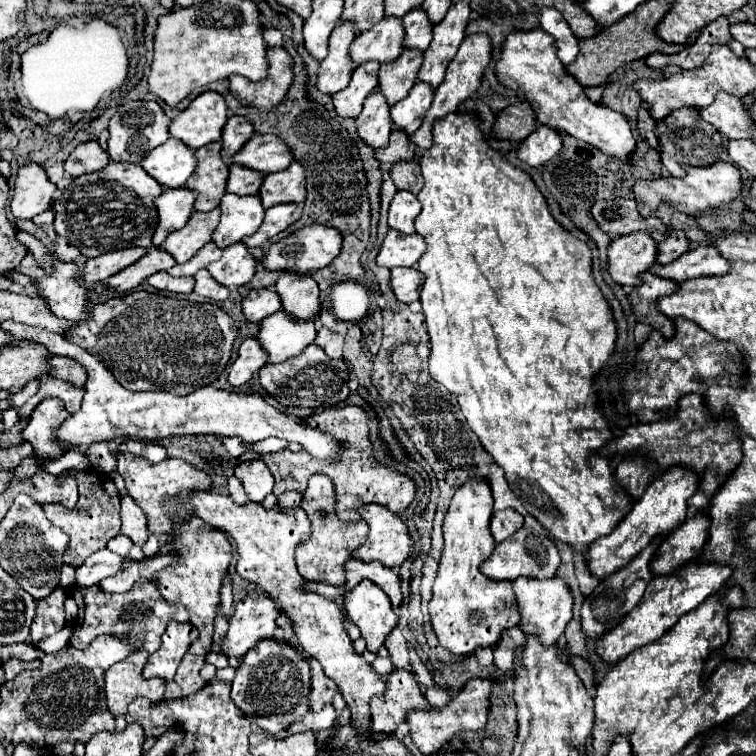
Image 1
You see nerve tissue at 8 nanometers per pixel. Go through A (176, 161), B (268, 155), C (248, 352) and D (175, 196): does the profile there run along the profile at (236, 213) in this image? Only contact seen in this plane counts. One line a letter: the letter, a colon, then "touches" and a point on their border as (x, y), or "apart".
A: apart
B: apart
C: apart
D: apart

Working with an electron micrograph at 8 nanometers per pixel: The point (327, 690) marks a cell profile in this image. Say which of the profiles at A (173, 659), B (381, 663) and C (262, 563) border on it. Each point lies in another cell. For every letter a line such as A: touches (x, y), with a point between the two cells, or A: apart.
A: apart
B: apart
C: touches (325, 674)

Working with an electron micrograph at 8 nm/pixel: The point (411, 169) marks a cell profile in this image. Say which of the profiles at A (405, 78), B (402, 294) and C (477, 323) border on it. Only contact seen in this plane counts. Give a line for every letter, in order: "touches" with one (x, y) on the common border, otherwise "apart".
A: apart
B: apart
C: touches (422, 178)

